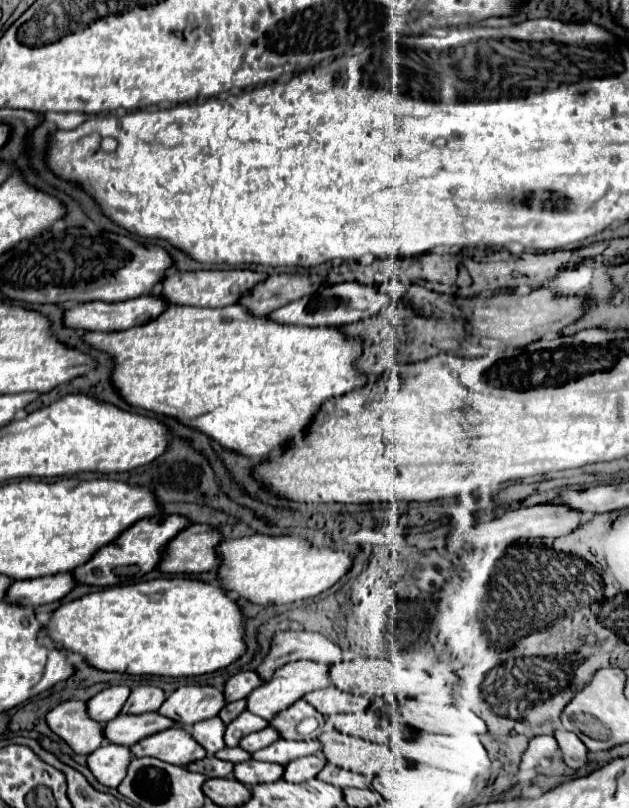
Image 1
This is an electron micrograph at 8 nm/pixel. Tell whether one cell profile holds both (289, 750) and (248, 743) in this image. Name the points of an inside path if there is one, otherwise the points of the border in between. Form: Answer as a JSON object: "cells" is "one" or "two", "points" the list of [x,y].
{"cells":"two","points":[[251,754],[254,754],[256,751],[259,751],[260,749],[264,749],[264,747],[268,747],[268,745],[275,743],[278,739],[281,738]]}

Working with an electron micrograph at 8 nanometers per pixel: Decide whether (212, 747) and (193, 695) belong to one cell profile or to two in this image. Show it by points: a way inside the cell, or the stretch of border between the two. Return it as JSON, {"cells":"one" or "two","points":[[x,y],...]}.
{"cells":"two","points":[[188,729],[191,728],[192,725],[195,725],[200,721],[205,721],[206,719],[211,719],[212,717],[218,716]]}

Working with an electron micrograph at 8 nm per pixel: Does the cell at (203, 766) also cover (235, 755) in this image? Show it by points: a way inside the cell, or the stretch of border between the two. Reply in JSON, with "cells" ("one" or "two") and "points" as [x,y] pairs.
{"cells":"two","points":[[214,756],[218,759],[229,761],[233,764]]}

